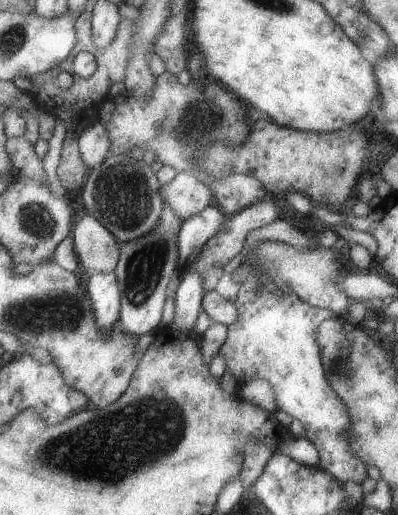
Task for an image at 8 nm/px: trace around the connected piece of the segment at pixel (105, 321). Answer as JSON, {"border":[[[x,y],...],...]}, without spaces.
{"border":[[[114,273],[92,274],[88,285],[102,331],[117,330],[123,309],[122,287],[119,276]]]}

